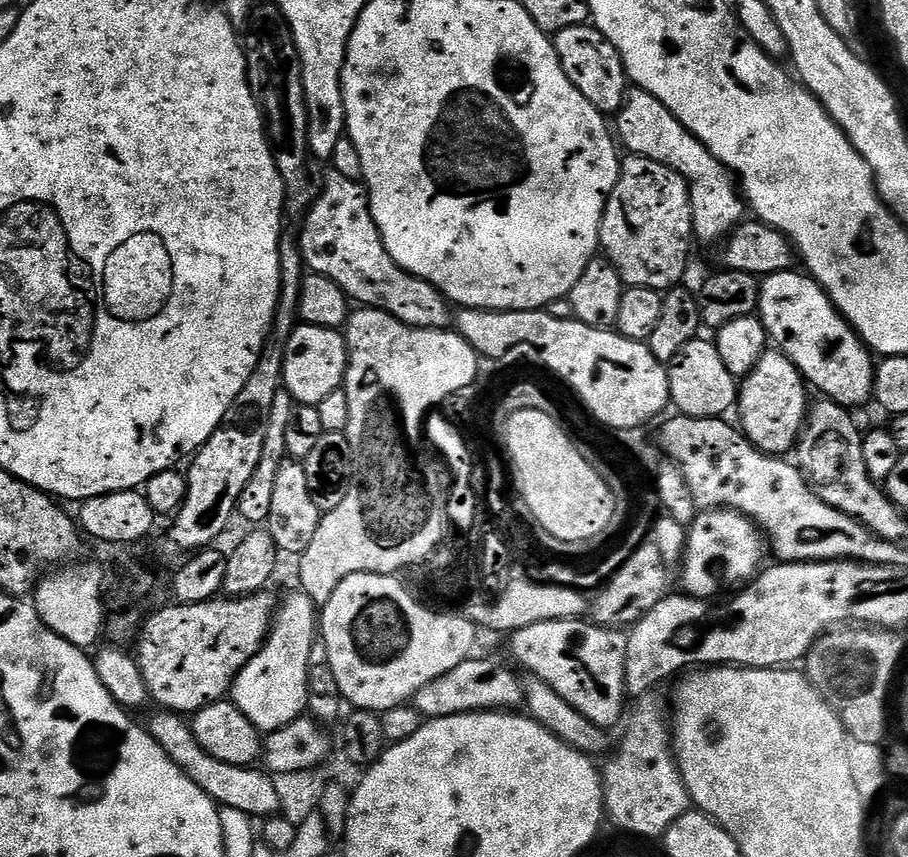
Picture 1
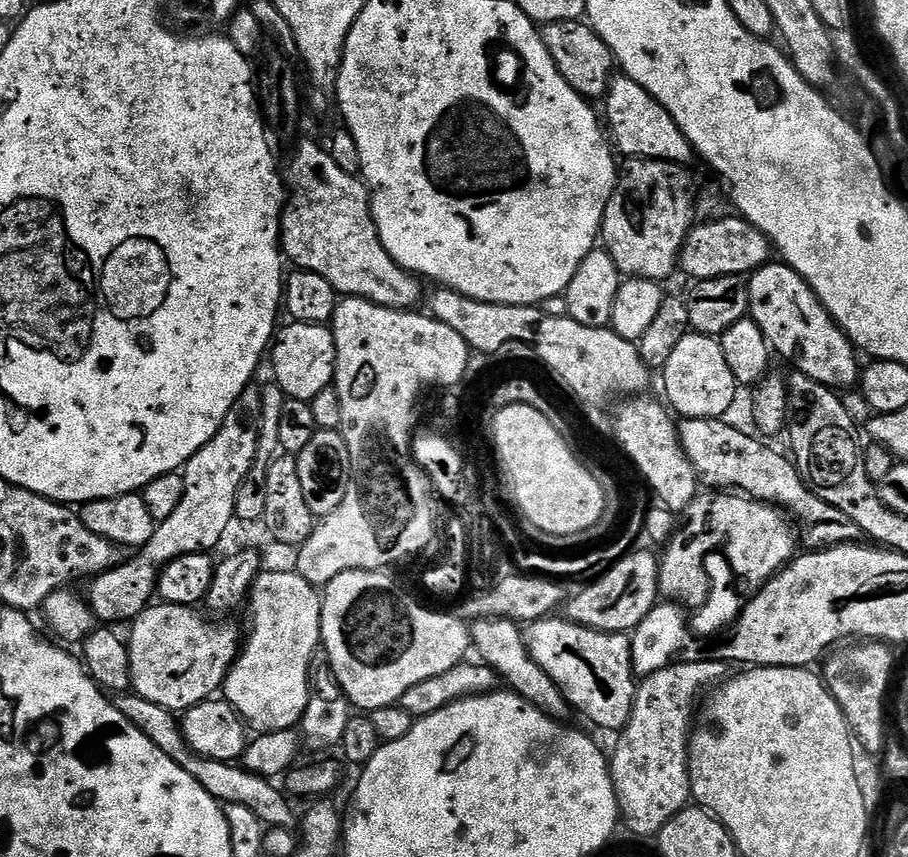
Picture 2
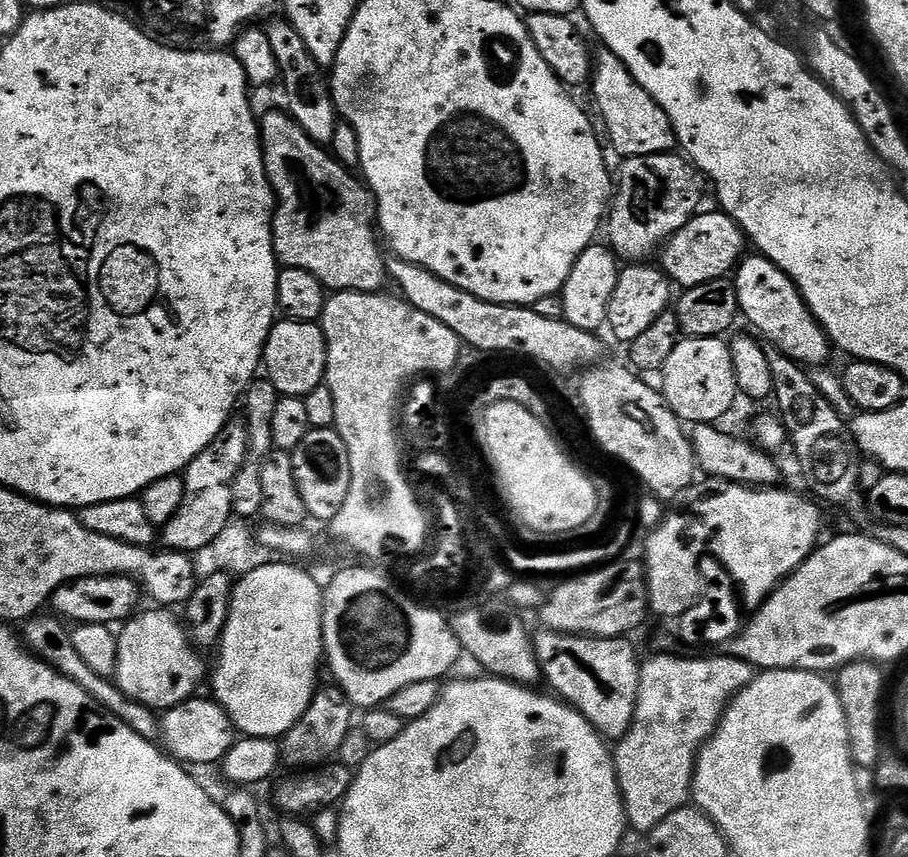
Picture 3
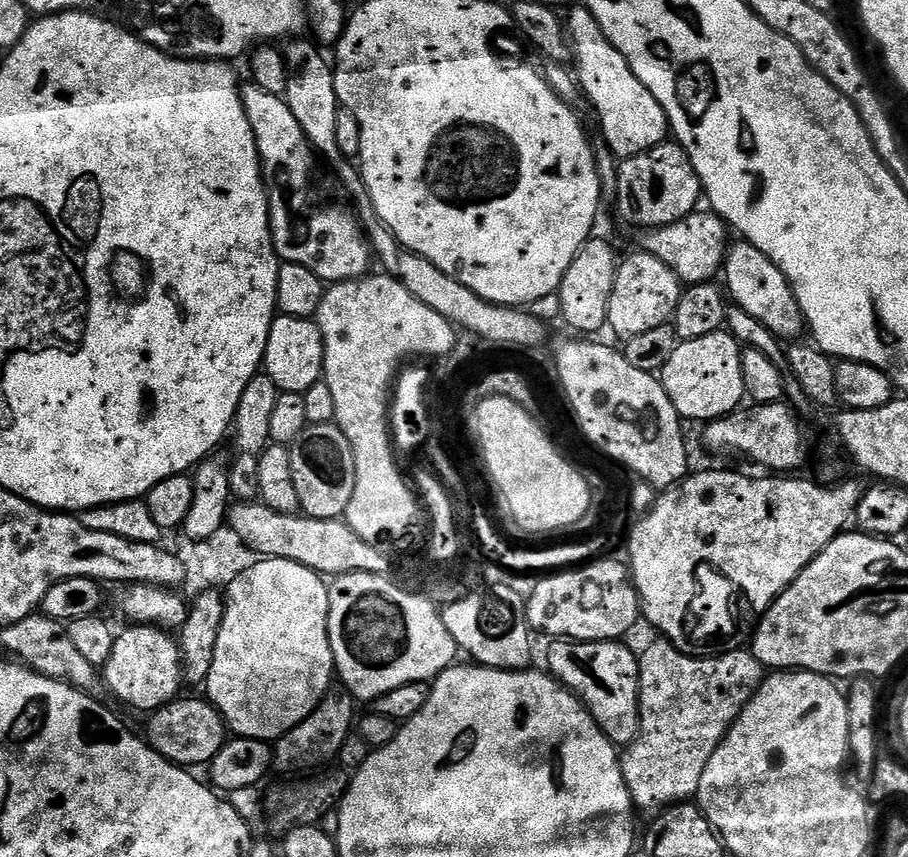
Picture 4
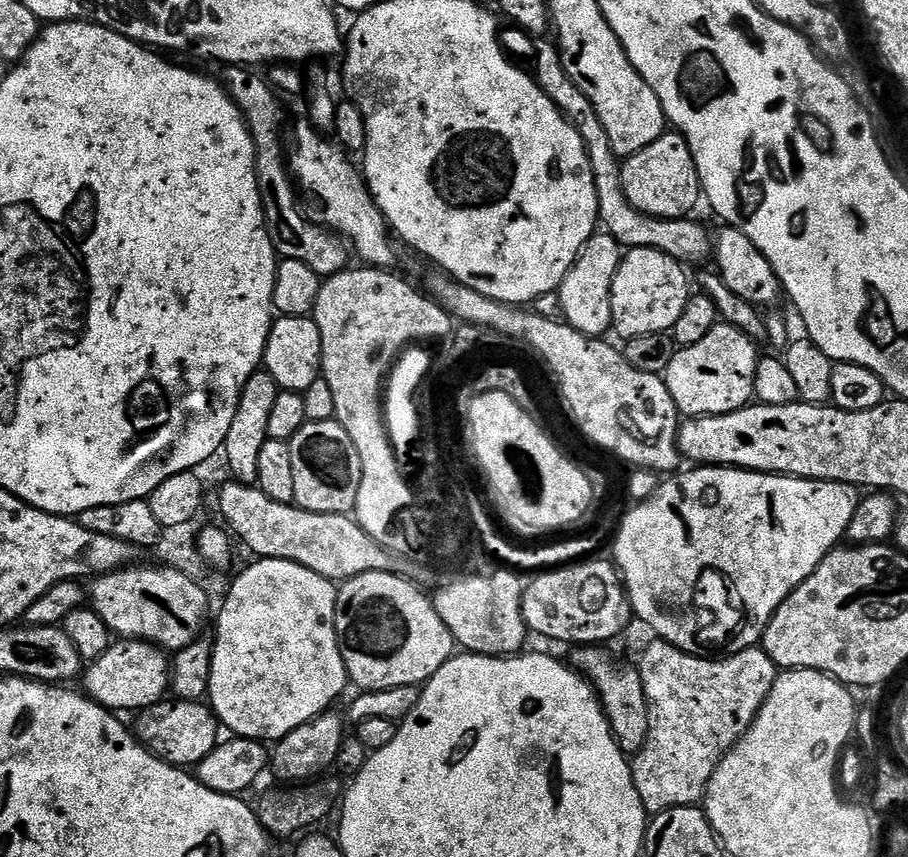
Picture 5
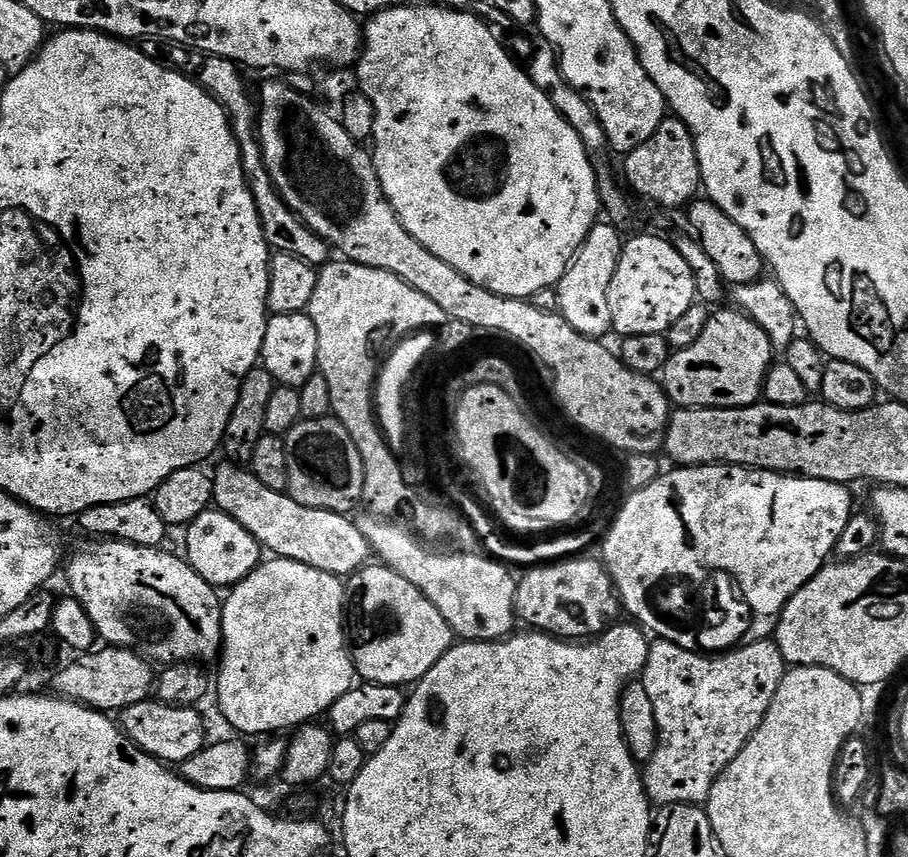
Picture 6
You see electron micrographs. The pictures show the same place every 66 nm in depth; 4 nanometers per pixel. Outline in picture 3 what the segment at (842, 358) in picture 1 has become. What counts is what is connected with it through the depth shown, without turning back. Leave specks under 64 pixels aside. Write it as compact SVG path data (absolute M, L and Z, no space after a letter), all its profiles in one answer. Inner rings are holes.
M759 254L745 255L734 273L734 283L739 311L767 343L782 350L782 354L801 366L827 362L830 349L828 335L808 309L808 303L802 298L794 281L778 265Z

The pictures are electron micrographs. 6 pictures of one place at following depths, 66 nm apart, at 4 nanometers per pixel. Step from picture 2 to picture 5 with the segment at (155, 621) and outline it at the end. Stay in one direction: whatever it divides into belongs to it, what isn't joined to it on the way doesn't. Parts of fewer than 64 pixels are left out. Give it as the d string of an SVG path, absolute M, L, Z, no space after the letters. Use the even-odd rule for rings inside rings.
M120 638L108 647L106 654L87 665L83 680L83 691L89 700L109 710L139 714L165 699L170 688L170 660L161 649L154 644L147 644L145 640Z

